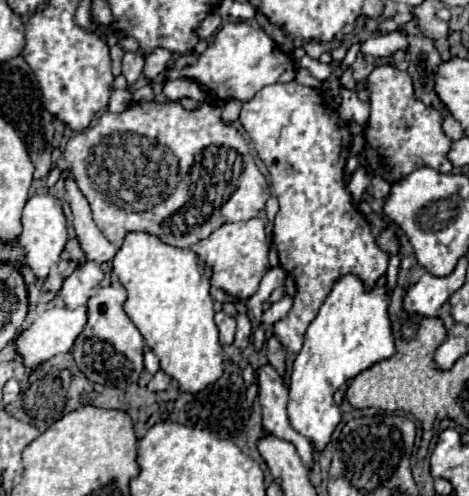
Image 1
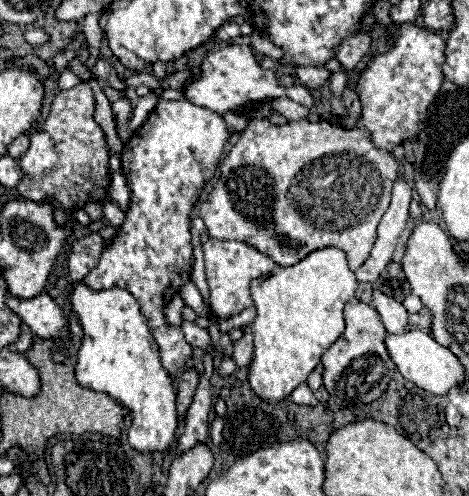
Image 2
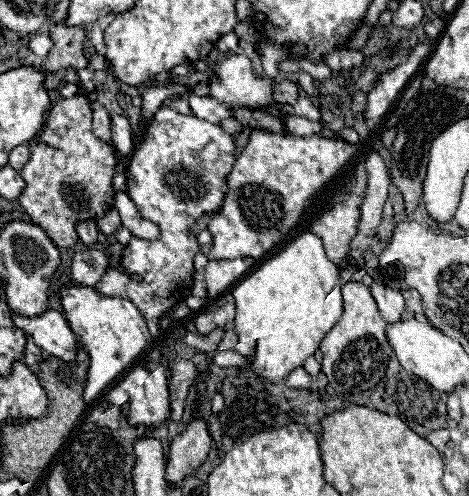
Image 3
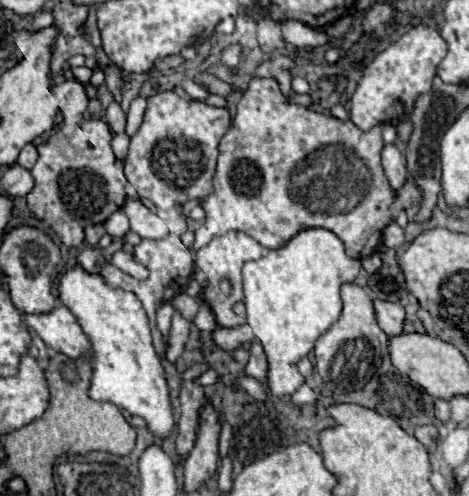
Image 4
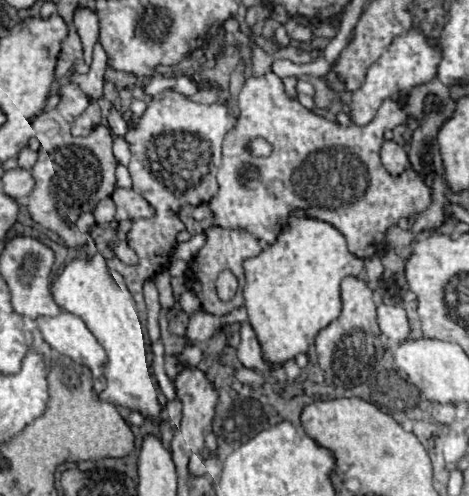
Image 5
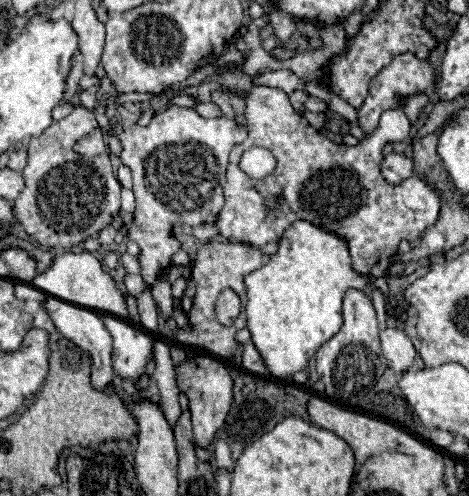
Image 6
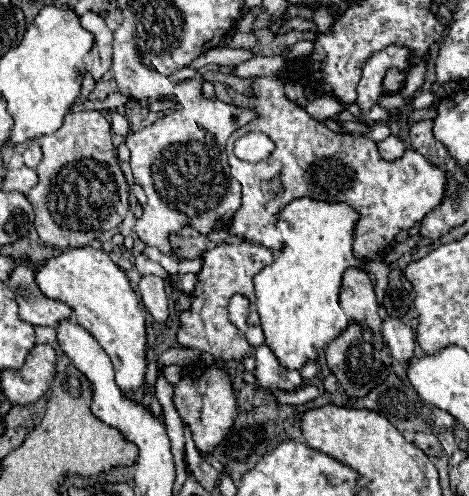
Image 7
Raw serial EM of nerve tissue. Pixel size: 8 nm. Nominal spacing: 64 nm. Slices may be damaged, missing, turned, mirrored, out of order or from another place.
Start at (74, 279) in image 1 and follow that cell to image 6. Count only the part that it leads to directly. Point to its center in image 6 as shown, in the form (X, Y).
(399, 351)

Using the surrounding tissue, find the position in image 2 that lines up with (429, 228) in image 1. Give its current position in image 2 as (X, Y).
(38, 247)

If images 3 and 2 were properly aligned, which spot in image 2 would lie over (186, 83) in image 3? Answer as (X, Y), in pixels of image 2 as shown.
(187, 73)

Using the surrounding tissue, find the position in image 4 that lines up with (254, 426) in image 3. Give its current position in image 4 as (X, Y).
(264, 448)

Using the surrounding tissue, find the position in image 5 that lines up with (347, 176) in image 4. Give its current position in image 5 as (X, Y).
(348, 176)

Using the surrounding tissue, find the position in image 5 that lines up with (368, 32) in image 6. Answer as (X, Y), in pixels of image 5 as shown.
(364, 20)

